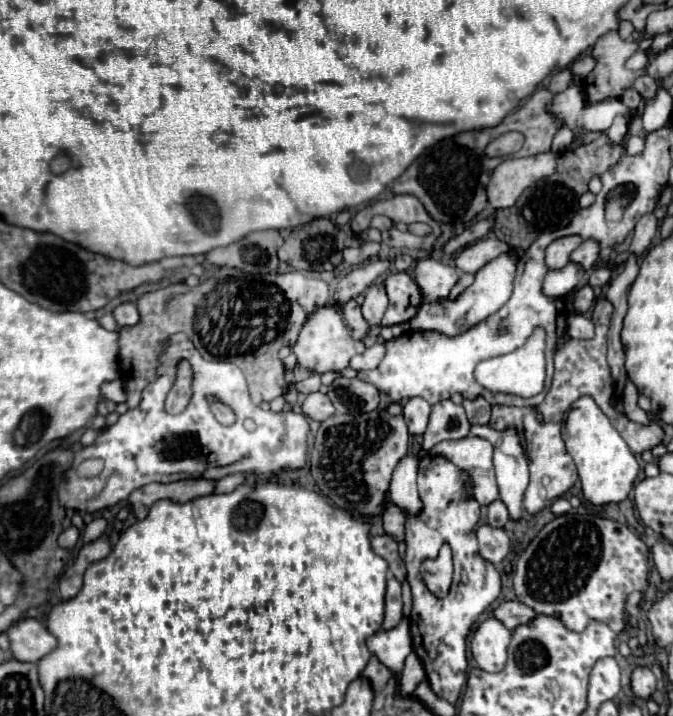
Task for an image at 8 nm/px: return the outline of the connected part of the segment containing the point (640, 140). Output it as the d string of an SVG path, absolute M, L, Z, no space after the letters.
M629 136L625 140L625 152L627 154L639 154L645 148L645 138L643 136Z

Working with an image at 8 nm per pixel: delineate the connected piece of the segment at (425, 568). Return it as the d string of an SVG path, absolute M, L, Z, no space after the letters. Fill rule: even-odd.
M443 544L439 550L439 556L435 560L425 560L421 566L423 580L427 588L435 596L445 596L449 586L451 586L451 576L453 576L453 562L451 562L451 548L449 544Z

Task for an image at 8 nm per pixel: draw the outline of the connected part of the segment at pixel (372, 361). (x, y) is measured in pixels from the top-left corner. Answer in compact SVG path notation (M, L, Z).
M373 344L363 354L353 356L349 368L353 368L353 370L373 370L373 368L379 366L383 354L385 354L385 346L383 344Z

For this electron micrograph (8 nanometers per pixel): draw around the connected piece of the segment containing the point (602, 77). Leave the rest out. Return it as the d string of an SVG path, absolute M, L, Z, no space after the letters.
M607 32L597 40L591 54L595 56L595 68L585 78L583 90L591 102L619 98L623 90L631 88L643 70L627 70L625 62L637 52L637 42L623 40L619 32Z

